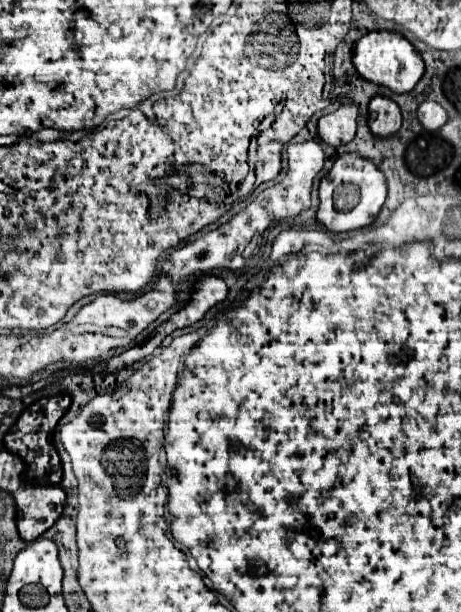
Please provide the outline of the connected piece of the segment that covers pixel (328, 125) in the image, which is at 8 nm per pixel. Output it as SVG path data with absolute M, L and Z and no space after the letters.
M344 104L336 112L326 114L318 120L318 134L328 146L338 148L342 144L348 144L356 136L356 118L358 108Z

